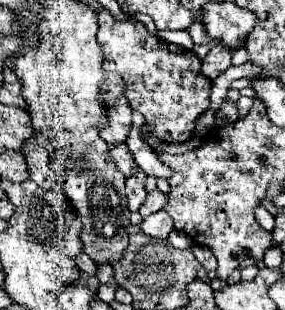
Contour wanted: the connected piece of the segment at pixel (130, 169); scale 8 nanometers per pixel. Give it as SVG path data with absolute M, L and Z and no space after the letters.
M127 146L111 148L109 154L111 154L111 158L115 160L115 164L119 166L119 170L121 170L125 176L133 176L133 174L135 174L135 162L133 162L133 156L131 156L131 152L127 150Z

